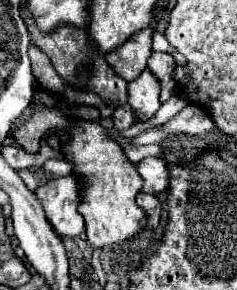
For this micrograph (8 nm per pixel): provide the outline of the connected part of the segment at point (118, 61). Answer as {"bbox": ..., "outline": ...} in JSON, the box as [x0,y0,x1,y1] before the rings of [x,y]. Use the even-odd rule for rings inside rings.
{"bbox":[106,27,154,81],"outline":[[[148,27],[130,37],[126,45],[106,55],[106,61],[114,67],[118,77],[122,77],[124,81],[134,81],[134,77],[138,77],[146,69],[146,63],[152,55],[152,33],[154,29]]]}

